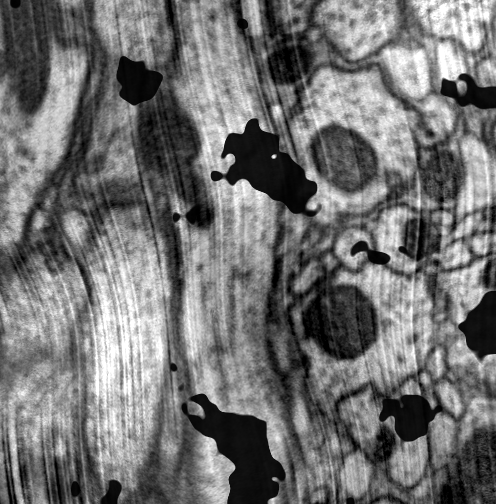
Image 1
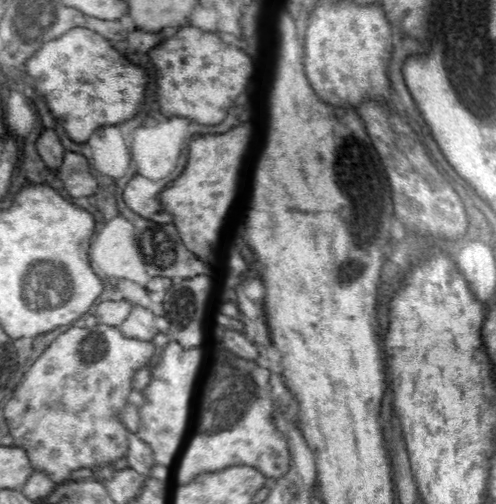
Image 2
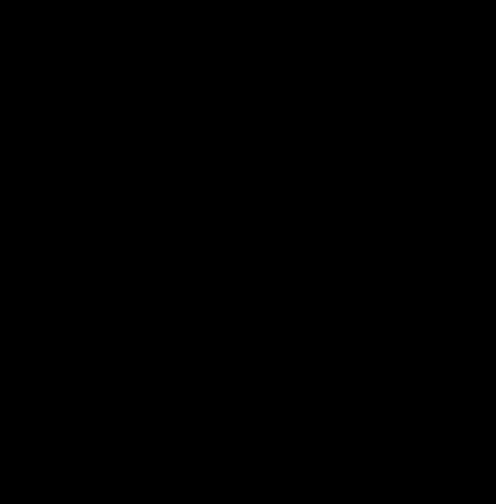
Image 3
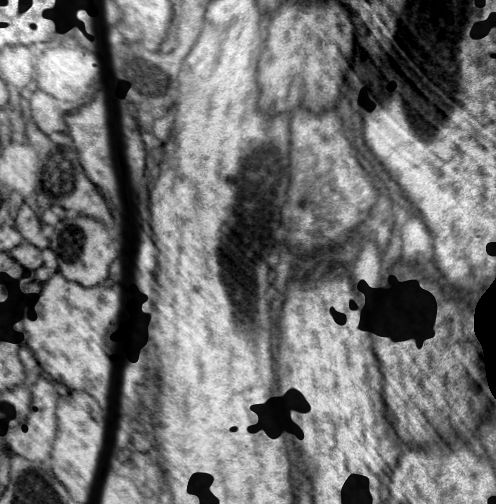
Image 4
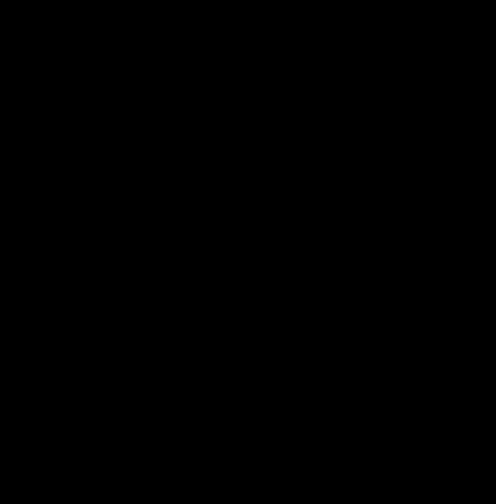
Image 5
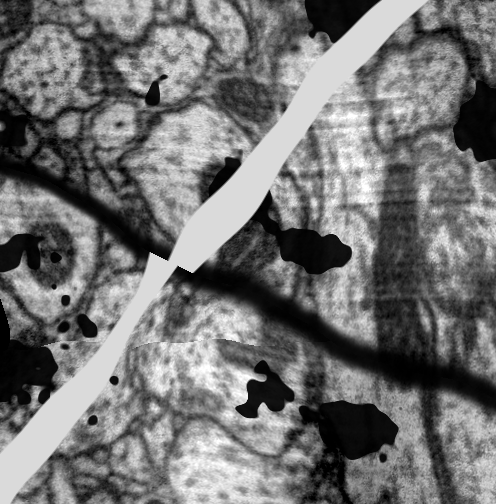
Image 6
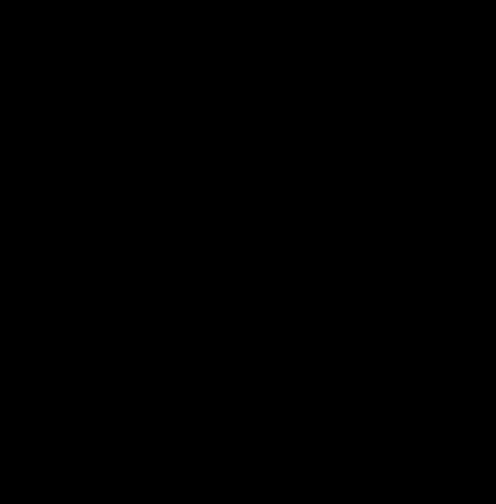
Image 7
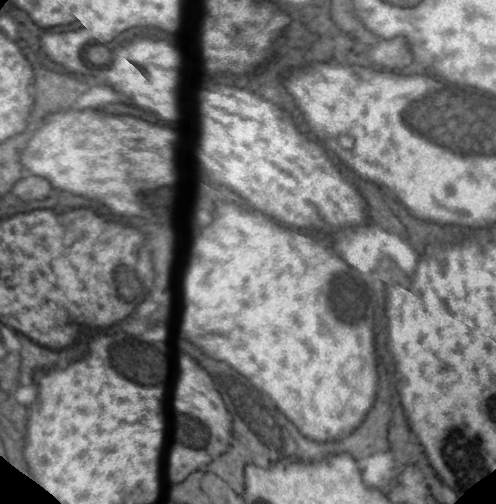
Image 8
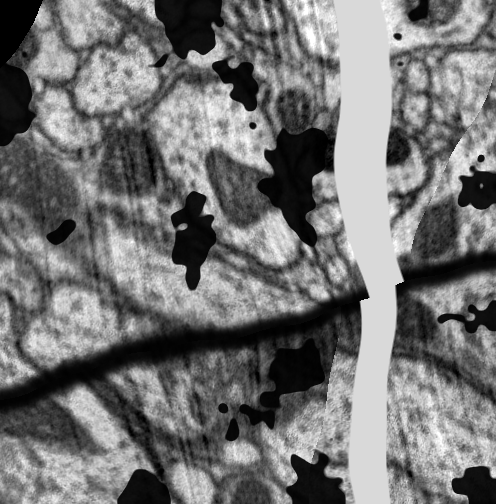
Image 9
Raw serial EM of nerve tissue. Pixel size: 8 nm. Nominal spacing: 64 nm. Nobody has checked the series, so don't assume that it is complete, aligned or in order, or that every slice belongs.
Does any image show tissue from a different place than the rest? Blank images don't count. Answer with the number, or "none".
8

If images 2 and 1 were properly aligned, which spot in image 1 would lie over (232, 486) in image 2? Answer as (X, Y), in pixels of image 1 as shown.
(356, 413)

